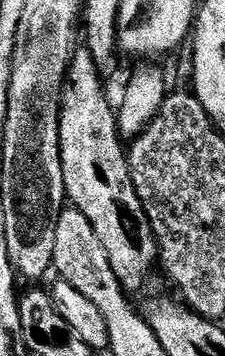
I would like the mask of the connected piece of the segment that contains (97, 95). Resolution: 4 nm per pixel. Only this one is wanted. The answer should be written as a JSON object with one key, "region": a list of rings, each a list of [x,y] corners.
{"region":[[[77,48],[72,54],[72,62],[68,64],[68,73],[60,95],[60,158],[62,159],[62,179],[67,200],[86,219],[90,219],[90,227],[102,239],[102,247],[106,247],[106,255],[110,259],[110,267],[114,267],[114,275],[118,275],[120,284],[125,290],[133,291],[144,281],[147,269],[156,269],[158,265],[158,237],[153,225],[148,222],[144,210],[141,190],[134,187],[132,172],[128,170],[128,158],[122,144],[120,129],[116,125],[117,110],[108,102],[104,94],[104,84],[94,59],[88,48]]]}

